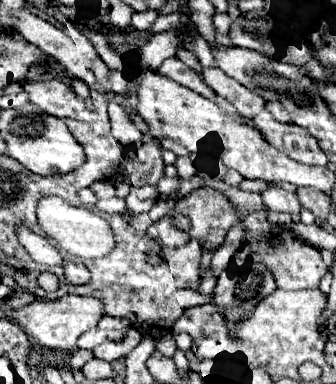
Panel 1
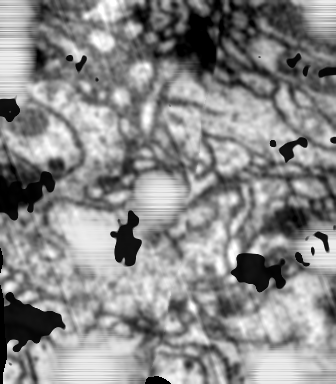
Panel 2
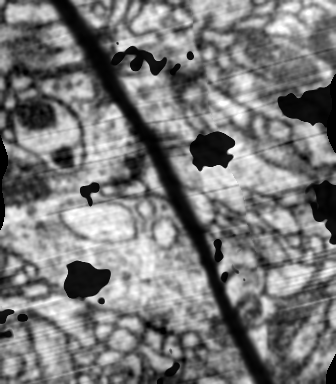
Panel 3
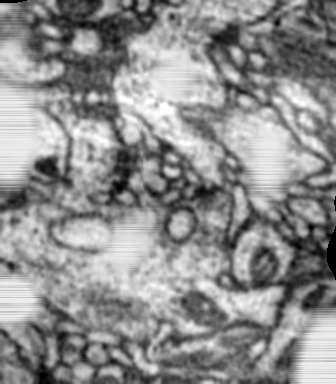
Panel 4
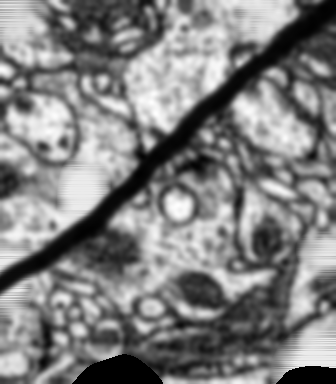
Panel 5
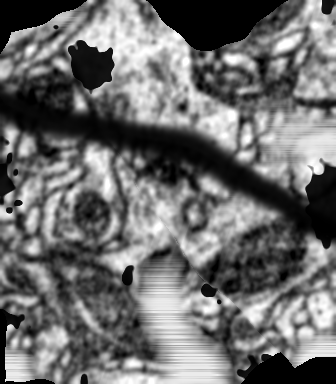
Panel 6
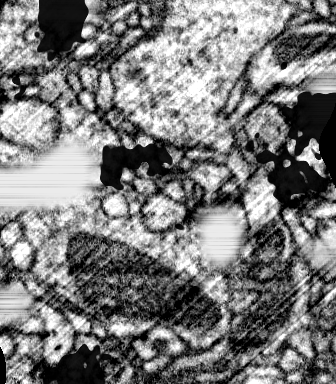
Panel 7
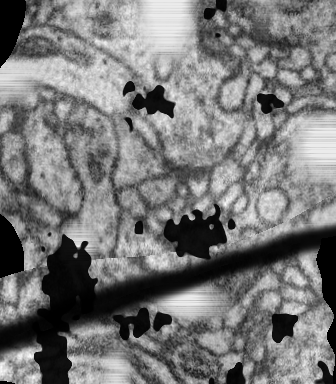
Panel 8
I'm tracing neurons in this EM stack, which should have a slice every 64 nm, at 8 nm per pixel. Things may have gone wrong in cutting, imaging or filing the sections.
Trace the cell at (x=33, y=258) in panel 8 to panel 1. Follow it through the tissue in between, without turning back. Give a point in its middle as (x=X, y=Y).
(x=276, y=200)

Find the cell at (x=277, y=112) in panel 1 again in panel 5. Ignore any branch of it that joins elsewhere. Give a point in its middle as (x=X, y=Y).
(x=304, y=94)

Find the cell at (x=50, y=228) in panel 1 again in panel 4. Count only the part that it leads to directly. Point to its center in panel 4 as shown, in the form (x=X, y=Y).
(x=80, y=233)

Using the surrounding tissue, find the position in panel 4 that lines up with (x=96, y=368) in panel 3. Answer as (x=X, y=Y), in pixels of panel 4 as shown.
(x=76, y=380)

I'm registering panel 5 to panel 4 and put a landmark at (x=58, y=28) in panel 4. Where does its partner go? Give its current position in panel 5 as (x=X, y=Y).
(x=64, y=15)

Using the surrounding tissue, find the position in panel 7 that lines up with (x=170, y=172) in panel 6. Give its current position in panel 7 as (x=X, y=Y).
(x=210, y=202)

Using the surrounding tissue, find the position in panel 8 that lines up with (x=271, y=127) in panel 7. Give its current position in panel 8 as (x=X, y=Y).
(x=92, y=132)

